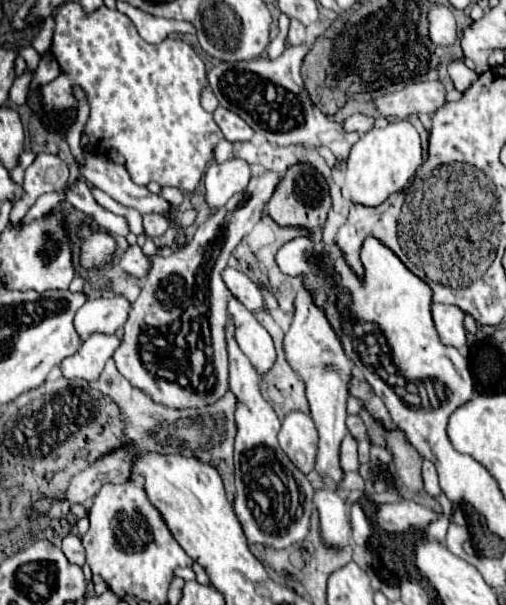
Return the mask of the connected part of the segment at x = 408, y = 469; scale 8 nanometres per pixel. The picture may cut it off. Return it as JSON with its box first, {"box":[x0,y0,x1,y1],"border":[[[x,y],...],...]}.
{"box":[359,410,441,512],"border":[[[365,410],[359,412],[359,416],[365,420],[367,426],[367,434],[371,436],[371,440],[379,446],[385,446],[391,456],[393,456],[393,466],[399,478],[399,492],[405,500],[413,500],[417,504],[429,506],[431,510],[441,512],[441,506],[435,498],[431,498],[429,494],[425,494],[423,490],[423,482],[421,482],[421,456],[417,454],[417,450],[413,450],[413,446],[409,446],[409,442],[405,440],[405,434],[401,434],[401,430],[393,430],[387,432],[377,420],[373,420]]]}

